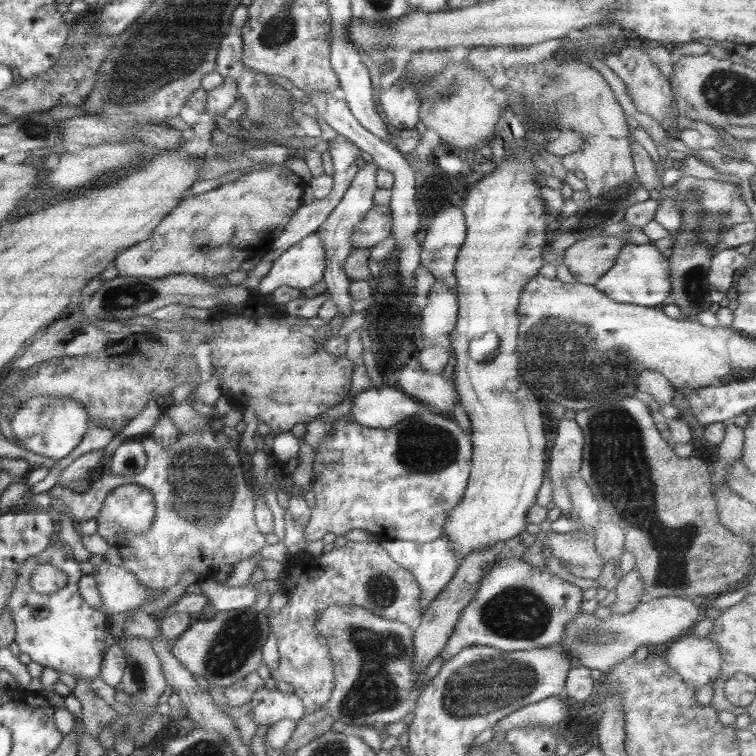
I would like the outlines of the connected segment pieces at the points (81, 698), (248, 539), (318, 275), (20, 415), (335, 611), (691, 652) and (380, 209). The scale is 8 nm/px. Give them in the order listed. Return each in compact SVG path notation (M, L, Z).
M75 677L75 685L70 695L75 696L81 704L79 720L91 737L97 738L99 732L116 716L115 711L102 699L99 699L91 687L90 678Z
M208 424L204 426L204 428L200 428L200 430L194 430L194 432L185 432L184 434L178 433L178 438L174 440L170 446L163 447L155 440L152 440L145 435L140 438L140 444L142 445L143 451L145 451L146 455L146 464L144 468L137 472L136 474L129 475L126 477L116 477L111 474L101 475L100 478L97 478L95 482L91 482L89 488L87 488L86 493L81 492L81 494L76 494L73 491L69 490L67 487L60 487L54 485L51 489L47 491L48 496L50 496L53 501L57 499L63 501L65 506L67 507L64 511L64 514L68 515L73 521L74 524L78 524L80 521L89 520L89 518L96 518L101 511L101 506L103 505L104 499L109 494L110 490L115 489L117 486L122 486L125 484L135 484L137 486L144 487L145 489L151 492L153 498L154 505L154 514L151 525L149 525L149 530L145 531L145 533L133 534L129 532L129 534L121 533L120 544L116 544L117 550L121 556L121 564L120 566L127 570L135 579L136 582L143 586L145 589L153 590L162 590L170 588L171 586L176 586L182 575L184 573L192 573L195 576L196 584L207 579L208 577L214 578L215 572L218 570L221 564L235 564L240 562L240 560L248 559L253 556L257 551L265 546L264 535L262 535L259 531L257 531L257 527L254 523L254 498L256 490L252 484L252 481L245 480L243 478L243 470L241 470L241 462L239 460L239 456L237 456L237 447L234 445L227 445L225 442L220 440L219 436L213 436L213 430L210 430Z
M315 230L271 262L267 274L257 284L257 294L271 294L279 286L289 286L295 293L313 286L322 279L324 254Z
M45 395L29 397L9 418L9 430L16 445L53 461L66 457L80 443L88 429L87 413L81 403Z
M328 606L321 610L315 622L315 630L325 637L325 645L331 657L333 667L333 688L324 710L333 718L345 724L349 731L358 727L374 727L381 731L384 725L402 720L406 714L414 711L417 697L425 682L422 676L413 670L413 632L407 625L379 618L369 610L357 606Z
M684 634L673 640L662 654L665 665L689 687L698 689L717 679L721 658L717 646L707 636Z
M372 205L353 224L350 240L352 250L369 250L387 236L391 236L391 216L386 205Z

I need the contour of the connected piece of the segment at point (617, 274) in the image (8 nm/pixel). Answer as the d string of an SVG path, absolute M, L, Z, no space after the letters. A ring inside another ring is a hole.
M624 242L613 265L597 278L593 286L609 299L613 299L613 302L655 307L669 296L671 290L667 258L661 255L651 243L633 245Z

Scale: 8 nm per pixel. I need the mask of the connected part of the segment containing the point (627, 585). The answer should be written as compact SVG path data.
M631 570L628 574L621 576L614 588L615 599L607 606L609 612L627 614L641 603L642 581L637 570Z

